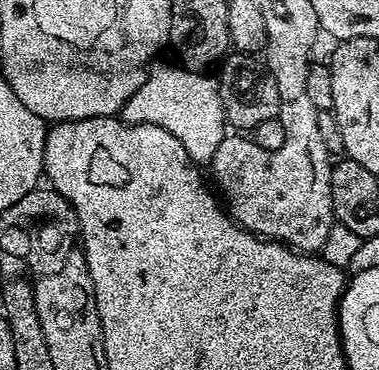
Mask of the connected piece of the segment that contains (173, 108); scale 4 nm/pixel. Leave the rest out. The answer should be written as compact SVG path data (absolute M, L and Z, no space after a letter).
M178 63L158 65L156 64L148 72L147 81L141 83L141 87L137 87L134 95L124 103L121 114L122 120L126 121L129 125L165 127L165 131L169 131L169 135L181 139L181 147L185 147L185 151L189 154L192 161L196 163L211 162L213 155L217 155L217 147L221 147L223 138L228 136L229 133L227 116L223 113L223 104L219 94L218 80L206 72L195 73L192 69L185 69Z

